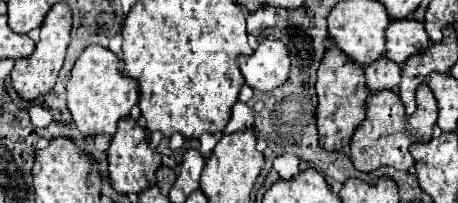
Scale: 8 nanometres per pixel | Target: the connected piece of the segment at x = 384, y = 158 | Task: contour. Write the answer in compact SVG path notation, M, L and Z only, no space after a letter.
M420 83L416 91L416 111L412 115L404 113L402 101L396 91L372 91L366 99L366 119L356 127L350 141L350 159L358 171L374 171L382 165L392 165L396 169L408 171L414 165L414 157L408 147L414 141L432 139L432 127L436 125L436 101L426 83Z

